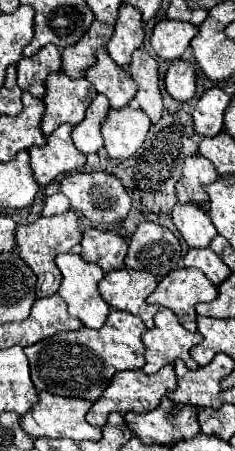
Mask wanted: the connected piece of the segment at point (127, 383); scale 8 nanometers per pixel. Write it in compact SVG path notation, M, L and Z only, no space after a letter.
M166 365L162 367L158 373L154 375L146 375L142 373L140 369L136 371L118 371L110 383L110 387L102 393L102 397L90 407L86 419L90 421L90 425L98 425L98 427L104 427L106 425L106 419L112 411L118 411L118 413L128 413L128 411L134 411L134 413L148 413L152 411L160 399L172 391L176 387L176 375L174 375L174 367L172 365Z

